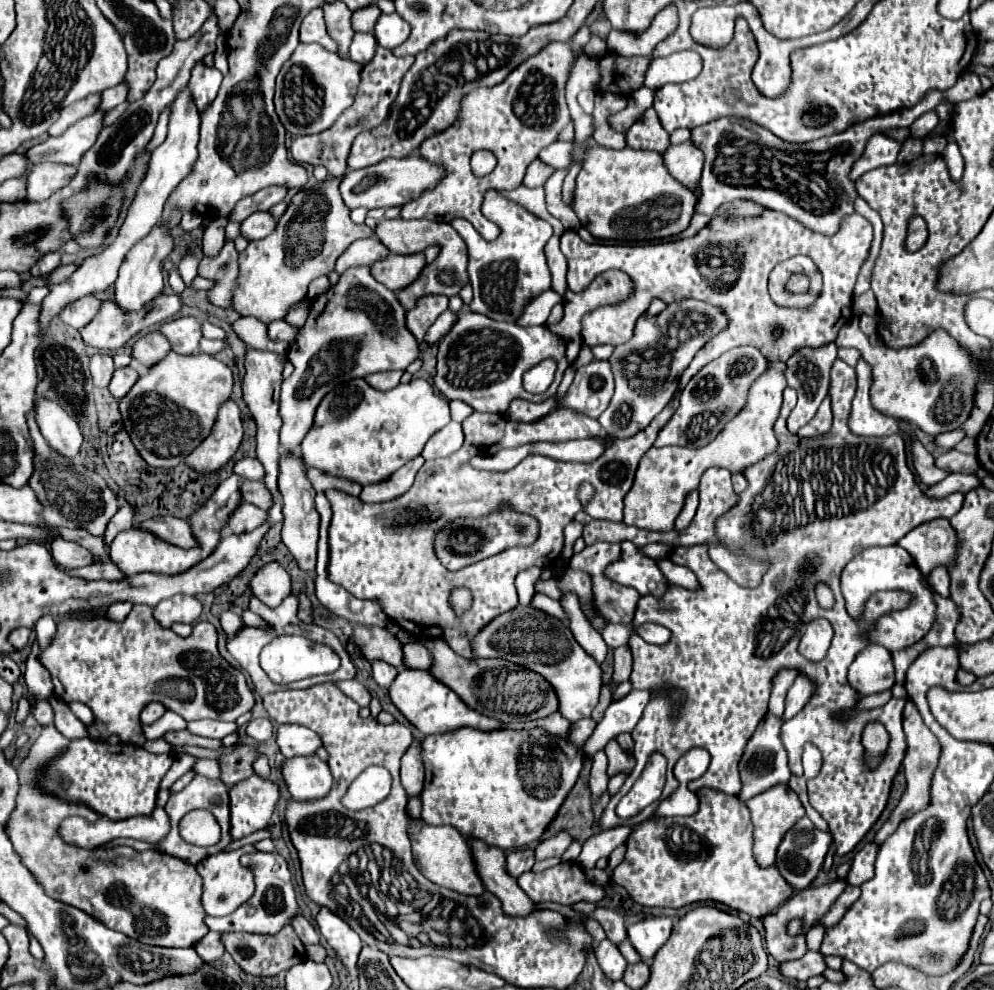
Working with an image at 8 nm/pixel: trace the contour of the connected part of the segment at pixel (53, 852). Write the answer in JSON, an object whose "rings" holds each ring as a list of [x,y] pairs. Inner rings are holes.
{"rings":[[[51,723],[43,727],[39,739],[31,745],[29,757],[19,767],[21,789],[17,805],[5,825],[5,833],[9,835],[15,853],[21,857],[21,863],[43,887],[45,895],[93,915],[113,931],[125,933],[141,943],[161,947],[191,947],[199,943],[209,933],[209,927],[205,925],[207,913],[201,903],[203,881],[193,865],[157,851],[139,853],[131,847],[79,851],[61,843],[57,823],[63,817],[97,817],[91,807],[51,795],[37,783],[43,769],[57,759],[67,745],[69,739],[63,737]],[[27,813],[31,813],[31,817],[25,817]]]}

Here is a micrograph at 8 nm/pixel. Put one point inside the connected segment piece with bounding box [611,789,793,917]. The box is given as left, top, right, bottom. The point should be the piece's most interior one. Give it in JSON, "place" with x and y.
{"place":[671,862]}

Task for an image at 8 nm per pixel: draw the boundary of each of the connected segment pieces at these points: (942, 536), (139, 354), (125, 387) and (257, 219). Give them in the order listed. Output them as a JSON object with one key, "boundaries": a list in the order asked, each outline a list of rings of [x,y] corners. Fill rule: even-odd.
{"boundaries":[[[[935,519],[909,531],[899,545],[913,555],[926,580],[935,567],[949,569],[955,563],[957,543],[959,539],[951,523],[947,519]]],[[[159,331],[149,333],[145,337],[141,337],[135,347],[133,347],[133,357],[139,359],[143,365],[153,367],[155,363],[159,363],[167,353],[171,351],[171,343],[167,341],[167,337]]],[[[123,367],[123,369],[117,369],[113,373],[113,379],[109,383],[109,391],[113,393],[115,399],[123,399],[131,387],[135,385],[135,381],[139,379],[139,373],[133,369],[133,367]]],[[[257,211],[253,215],[249,215],[249,219],[245,219],[241,223],[241,235],[245,235],[247,239],[263,239],[265,235],[273,233],[277,227],[277,219],[271,213],[263,213]]]]}

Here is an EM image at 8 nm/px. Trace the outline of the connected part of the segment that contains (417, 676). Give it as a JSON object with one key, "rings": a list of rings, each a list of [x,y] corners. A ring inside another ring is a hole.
{"rings":[[[409,667],[401,669],[389,687],[389,697],[395,703],[395,707],[409,719],[409,723],[413,723],[423,735],[445,733],[445,731],[453,731],[453,729],[467,727],[467,725],[477,727],[481,731],[491,731],[491,729],[501,729],[501,727],[511,727],[511,729],[541,727],[541,729],[549,731],[551,735],[567,735],[569,725],[571,725],[559,711],[555,711],[553,715],[549,715],[541,721],[529,721],[529,723],[501,723],[501,721],[489,719],[489,717],[479,715],[473,709],[469,709],[449,687],[445,687],[441,681],[437,681],[425,669],[409,669]]]}

